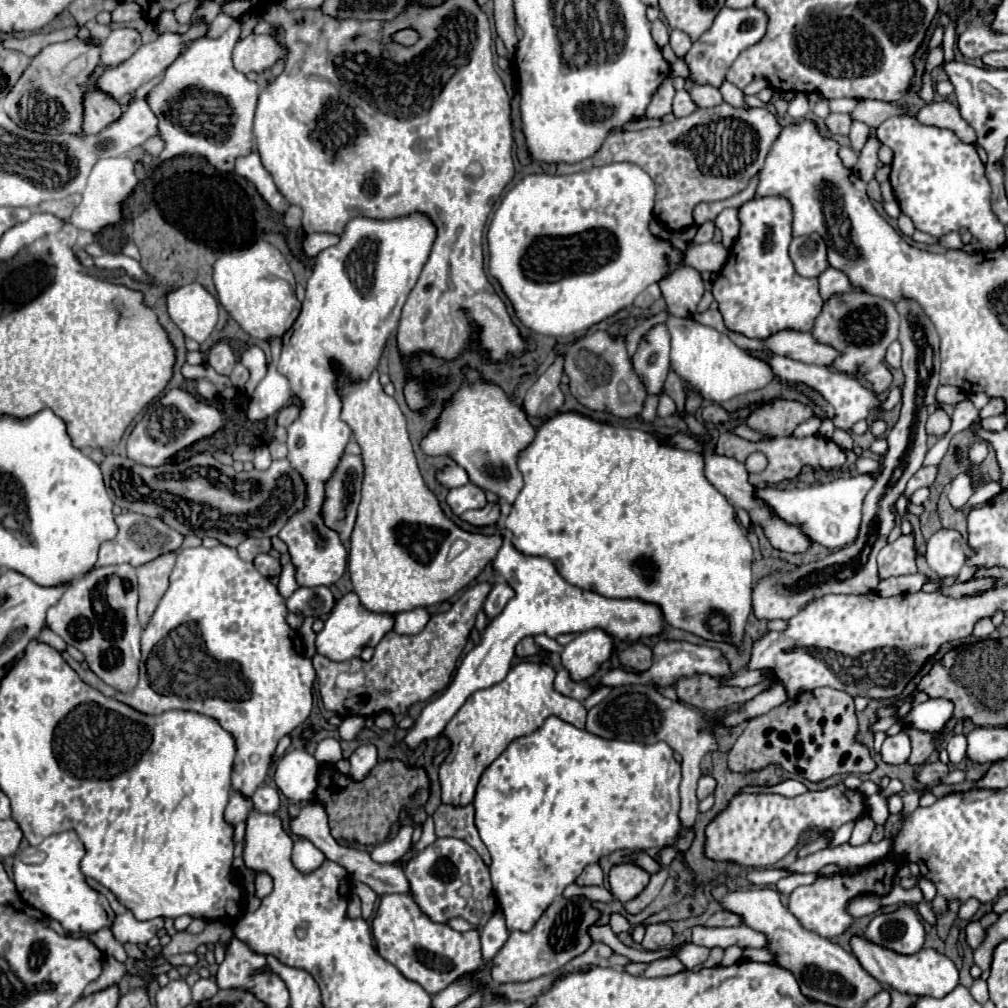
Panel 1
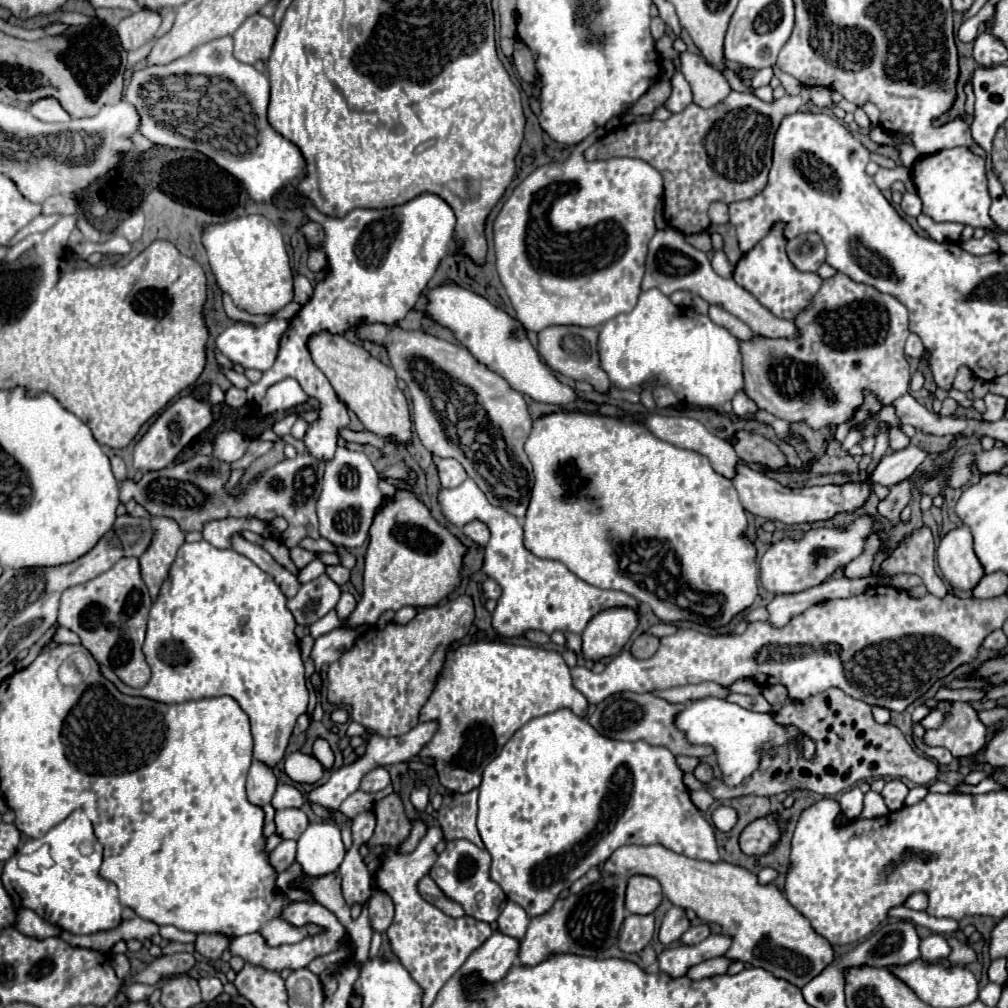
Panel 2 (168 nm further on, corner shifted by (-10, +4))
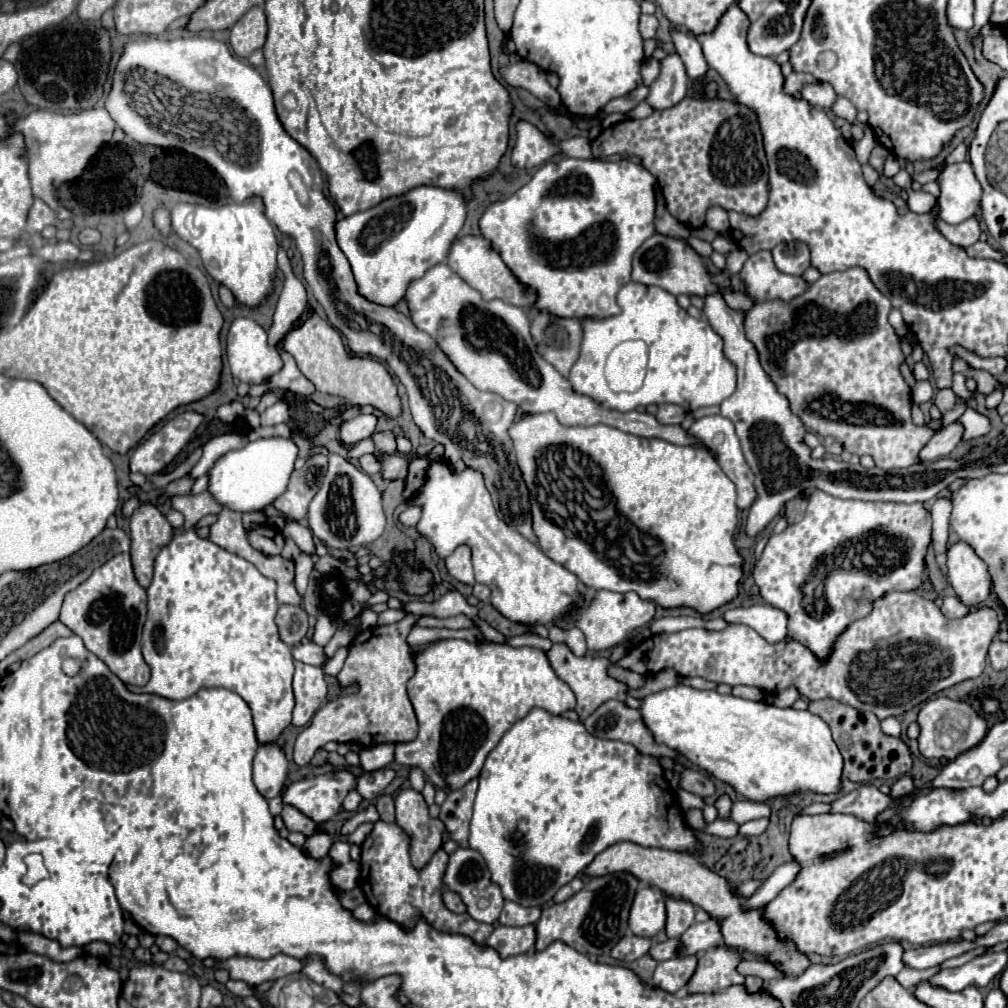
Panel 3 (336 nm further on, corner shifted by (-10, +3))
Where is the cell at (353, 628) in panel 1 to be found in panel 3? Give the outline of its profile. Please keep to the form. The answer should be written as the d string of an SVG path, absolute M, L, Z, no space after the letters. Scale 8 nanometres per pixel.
M304 641L304 643L296 645L296 647L292 649L292 655L294 655L294 659L298 659L298 661L302 661L302 663L318 665L318 667L324 665L324 661L326 661L324 649L322 649L320 645L312 643L312 641Z

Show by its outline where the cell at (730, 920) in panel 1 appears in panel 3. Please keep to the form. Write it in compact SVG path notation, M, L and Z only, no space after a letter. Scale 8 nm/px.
M666 939L662 943L654 943L654 947L650 949L650 955L656 961L664 961L664 959L672 959L680 953L682 949L682 941L680 939Z

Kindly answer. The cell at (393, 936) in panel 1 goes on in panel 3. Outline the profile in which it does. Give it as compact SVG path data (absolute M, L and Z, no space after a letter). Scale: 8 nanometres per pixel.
M378 821L372 829L372 833L362 843L362 859L360 859L360 889L364 891L368 903L374 907L376 913L388 917L390 921L398 923L402 929L410 931L420 919L426 919L428 925L432 925L438 931L452 933L452 935L466 935L476 945L484 945L484 941L492 933L492 925L480 923L472 919L468 913L456 915L444 907L440 901L440 889L442 889L442 875L448 863L448 855L438 849L426 867L416 869L410 863L408 857L408 837L396 823L384 823Z

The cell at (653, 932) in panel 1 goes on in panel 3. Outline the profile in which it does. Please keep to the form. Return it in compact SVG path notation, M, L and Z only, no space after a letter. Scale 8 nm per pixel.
M666 899L666 935L668 937L680 937L692 923L694 923L696 907L688 901L676 901Z

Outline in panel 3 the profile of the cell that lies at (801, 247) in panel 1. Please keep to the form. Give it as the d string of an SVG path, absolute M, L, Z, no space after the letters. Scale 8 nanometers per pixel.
M802 241L780 243L772 249L774 263L782 273L802 275L810 267L810 249Z

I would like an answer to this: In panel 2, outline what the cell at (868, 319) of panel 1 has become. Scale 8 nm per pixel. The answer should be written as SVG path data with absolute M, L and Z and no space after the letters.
M836 272L836 276L822 282L820 290L794 318L794 324L800 332L798 338L766 338L766 336L754 336L752 340L740 342L740 354L742 354L742 366L744 366L744 390L746 394L766 412L774 414L780 420L786 420L790 424L804 422L812 430L822 430L828 426L840 426L854 418L856 410L864 406L864 390L872 392L882 408L878 412L868 412L862 422L856 422L850 426L850 430L860 430L862 440L878 436L882 430L882 424L888 424L888 446L890 450L898 452L904 450L910 444L910 438L902 432L902 422L896 416L894 400L904 396L910 386L910 368L904 356L904 342L910 334L908 330L908 310L904 304L900 304L894 296L882 294L876 288L868 284L854 282L846 274Z

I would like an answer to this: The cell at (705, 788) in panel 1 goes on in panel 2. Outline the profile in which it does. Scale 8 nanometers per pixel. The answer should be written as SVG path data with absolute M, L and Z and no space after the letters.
M706 696L706 698L690 700L684 706L684 710L676 714L674 724L680 732L684 732L688 742L706 742L706 746L714 750L716 762L722 770L724 784L728 786L738 786L742 780L752 776L752 772L756 772L756 768L760 766L764 752L768 754L772 748L782 748L792 744L796 750L802 752L806 760L814 760L816 756L816 742L804 736L796 726L776 724L772 714L752 712L724 698Z

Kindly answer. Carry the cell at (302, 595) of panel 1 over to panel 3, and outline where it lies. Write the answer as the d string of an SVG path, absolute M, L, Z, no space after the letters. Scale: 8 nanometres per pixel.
M282 605L276 615L280 637L290 647L298 645L308 633L308 613L300 605Z

